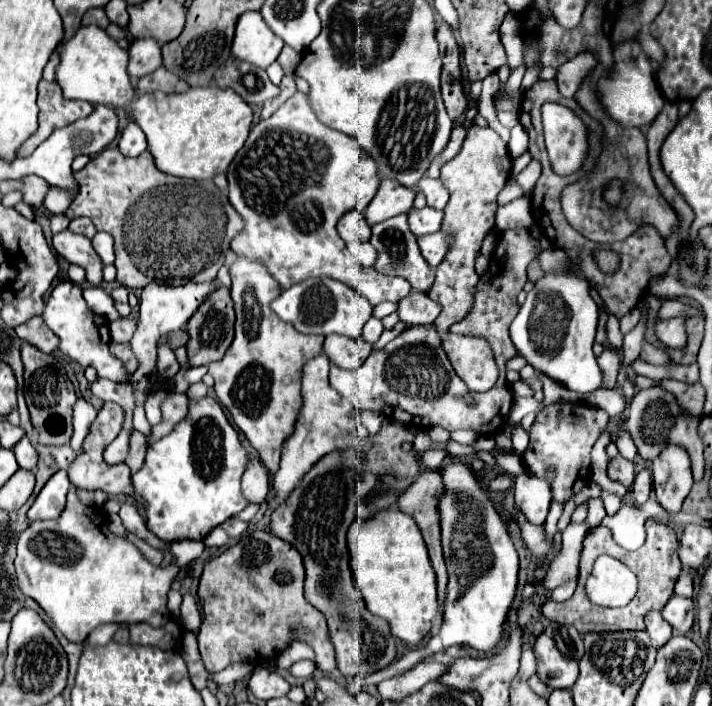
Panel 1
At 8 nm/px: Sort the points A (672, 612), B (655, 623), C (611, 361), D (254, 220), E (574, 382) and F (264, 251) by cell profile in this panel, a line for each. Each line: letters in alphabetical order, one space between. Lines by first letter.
A
B
C
D F
E

